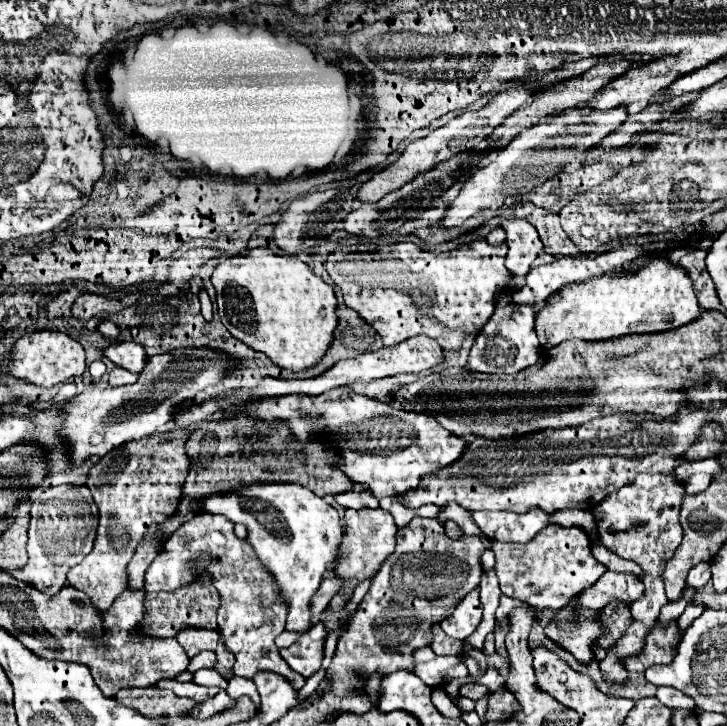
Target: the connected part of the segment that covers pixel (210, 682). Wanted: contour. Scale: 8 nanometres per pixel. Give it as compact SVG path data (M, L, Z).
M208 668L208 670L198 670L198 672L194 674L194 682L200 684L200 686L218 686L218 688L224 688L224 690L226 690L226 686L228 686L228 682L226 682L216 670L212 670L212 668Z

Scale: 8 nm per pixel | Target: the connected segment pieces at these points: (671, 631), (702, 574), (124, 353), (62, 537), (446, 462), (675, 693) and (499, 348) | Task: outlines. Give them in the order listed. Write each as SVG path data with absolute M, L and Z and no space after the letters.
M658 622L648 634L646 648L642 650L642 654L626 660L626 670L644 672L654 664L670 664L672 658L676 656L676 646L678 646L678 624L672 622L668 628L662 628Z
M700 562L698 566L694 566L694 568L690 570L686 584L688 584L690 588L696 588L696 590L698 590L698 588L702 588L708 580L710 580L710 564L708 564L708 562Z
M114 342L108 348L104 348L102 356L132 374L140 374L142 368L146 368L148 358L146 350L136 342Z
M96 518L82 528L28 528L28 562L14 570L8 572L10 576L38 588L44 592L48 598L54 598L60 588L66 586L66 574L72 566L76 566L90 550L96 538Z
M392 408L392 412L390 412L390 416L392 416L392 418L402 418L402 420L406 420L406 422L410 422L410 426L412 426L410 430L414 432L414 438L416 438L412 446L402 448L402 452L390 452L390 450L386 450L386 454L370 454L370 452L342 450L342 452L340 452L340 458L338 458L338 460L332 460L332 464L338 466L352 482L366 486L366 488L372 492L372 496L376 496L376 498L398 496L398 494L404 494L404 492L408 492L408 490L418 488L418 484L420 484L420 480L422 480L424 476L430 476L430 474L434 474L436 470L454 464L454 462L464 454L464 450L466 450L466 446L468 446L462 438L458 438L458 436L454 436L452 432L448 432L446 428L442 428L432 416L414 414L414 412L402 412L402 410L398 410L398 414L396 414L394 408Z
M658 688L658 694L656 698L668 706L670 710L678 710L678 708L684 708L684 710L692 710L694 708L694 700L686 694L682 694L680 690L674 690L674 688Z
M510 306L496 310L496 314L492 316L492 320L484 326L482 334L476 336L474 346L470 350L468 356L468 370L476 370L476 372L486 372L486 374L518 374L520 370L536 364L540 358L540 344L536 338L535 332L535 316L530 306L520 306L520 310L510 310Z

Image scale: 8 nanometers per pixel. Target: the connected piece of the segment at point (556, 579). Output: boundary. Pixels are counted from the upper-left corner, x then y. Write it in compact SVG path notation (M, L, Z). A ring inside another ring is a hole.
M546 526L528 544L494 542L492 550L496 554L494 570L500 580L500 590L506 596L518 598L538 610L558 610L566 606L572 596L590 588L606 572L606 568L594 560L590 552L590 538L580 528Z

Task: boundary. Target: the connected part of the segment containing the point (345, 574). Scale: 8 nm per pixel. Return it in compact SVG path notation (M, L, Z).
M364 508L364 510L346 510L346 534L344 534L344 544L342 544L342 554L338 558L338 564L334 568L336 576L344 578L344 588L340 590L340 594L330 602L328 608L334 610L334 614L324 620L328 632L332 630L338 630L338 632L344 632L344 626L340 626L336 622L338 614L342 612L344 604L348 602L344 598L344 594L352 594L356 584L366 580L366 578L374 578L378 568L382 566L382 562L386 560L386 556L390 556L390 552L394 552L394 546L396 546L396 524L394 524L394 518L388 510L382 510L382 508L376 508L376 510L370 510L370 508Z

